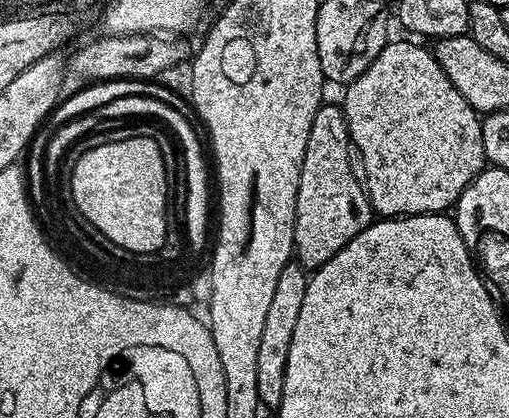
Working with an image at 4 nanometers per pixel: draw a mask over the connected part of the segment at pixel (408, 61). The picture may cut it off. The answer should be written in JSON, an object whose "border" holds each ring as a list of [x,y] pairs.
{"border":[[[392,39],[373,58],[372,64],[346,85],[341,107],[371,207],[380,217],[423,216],[427,212],[446,213],[454,209],[461,194],[488,163],[483,145],[483,122],[465,98],[449,82],[434,51],[422,48],[414,39]]]}

